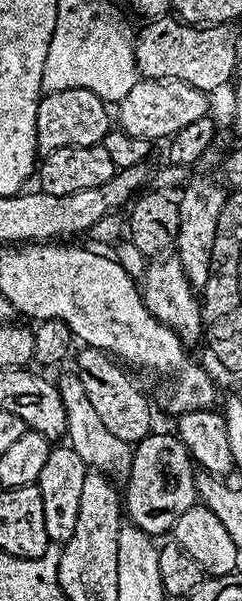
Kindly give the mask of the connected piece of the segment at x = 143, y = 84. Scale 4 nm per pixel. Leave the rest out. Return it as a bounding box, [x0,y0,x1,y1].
[116,78,210,140]

